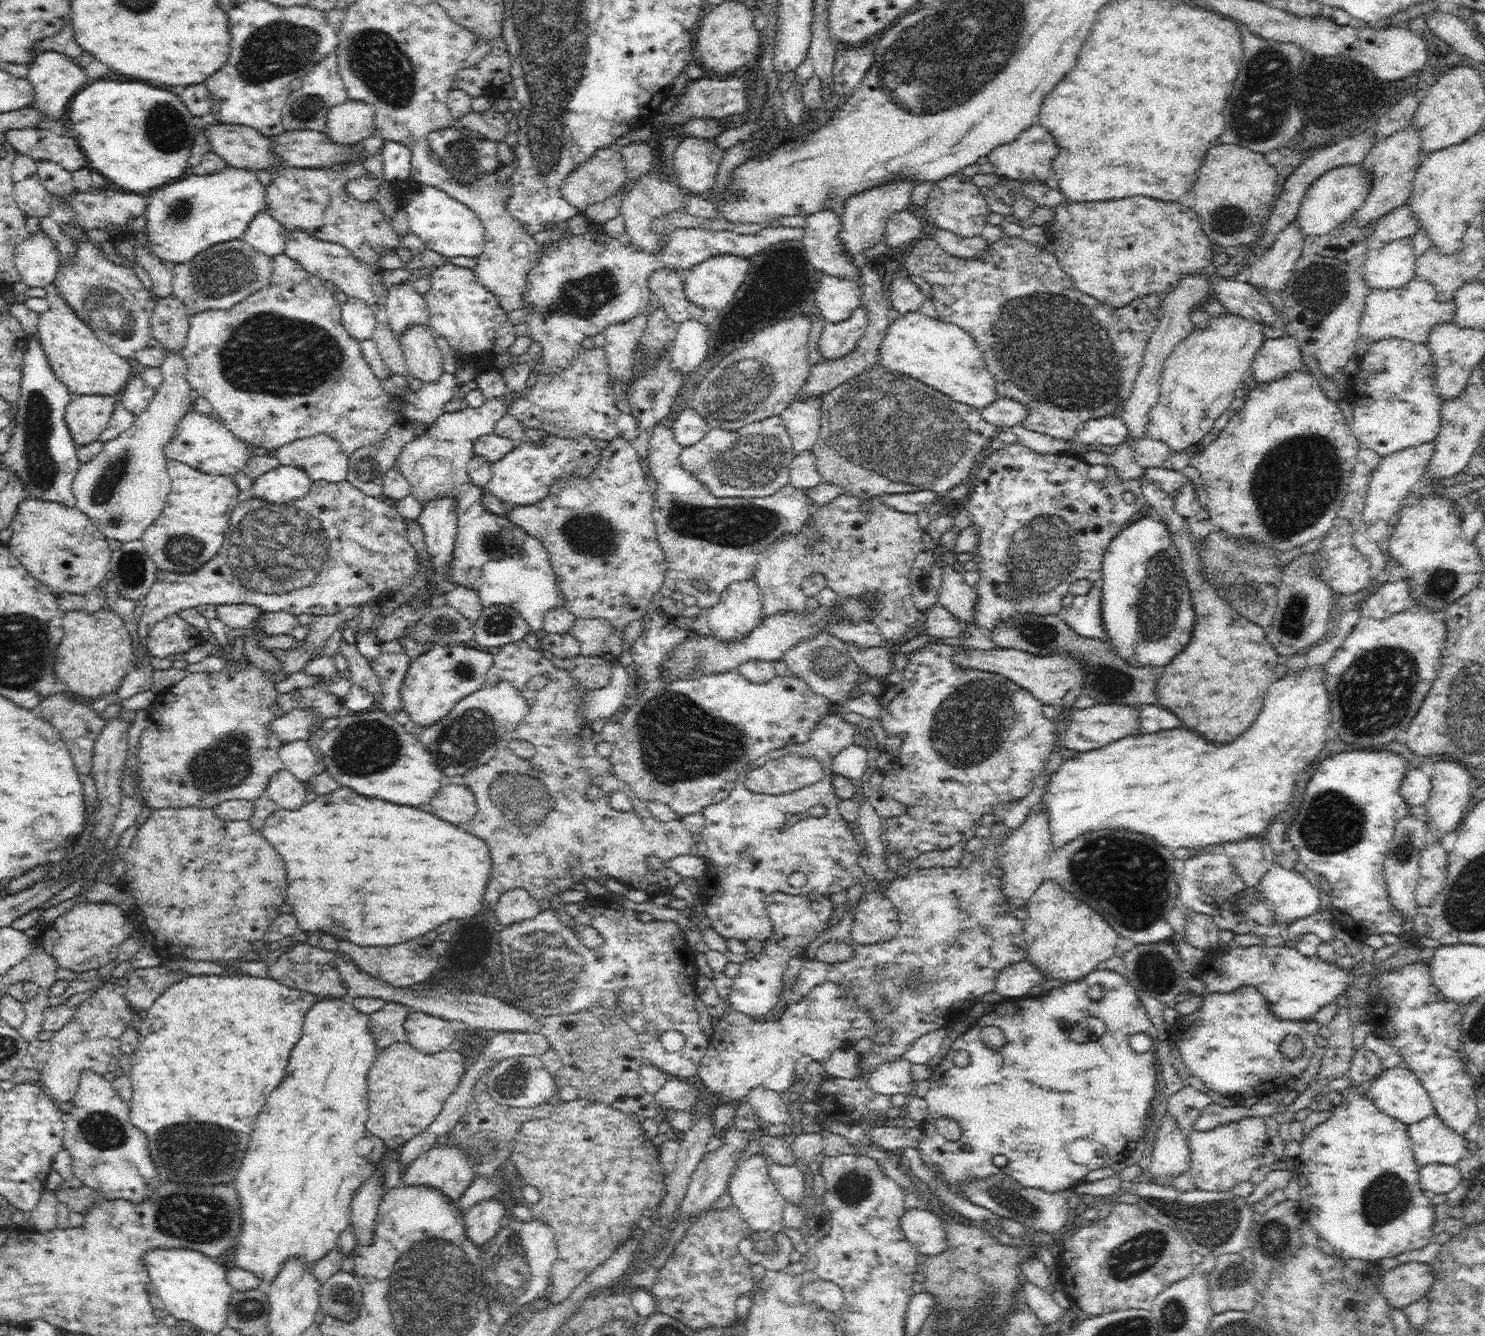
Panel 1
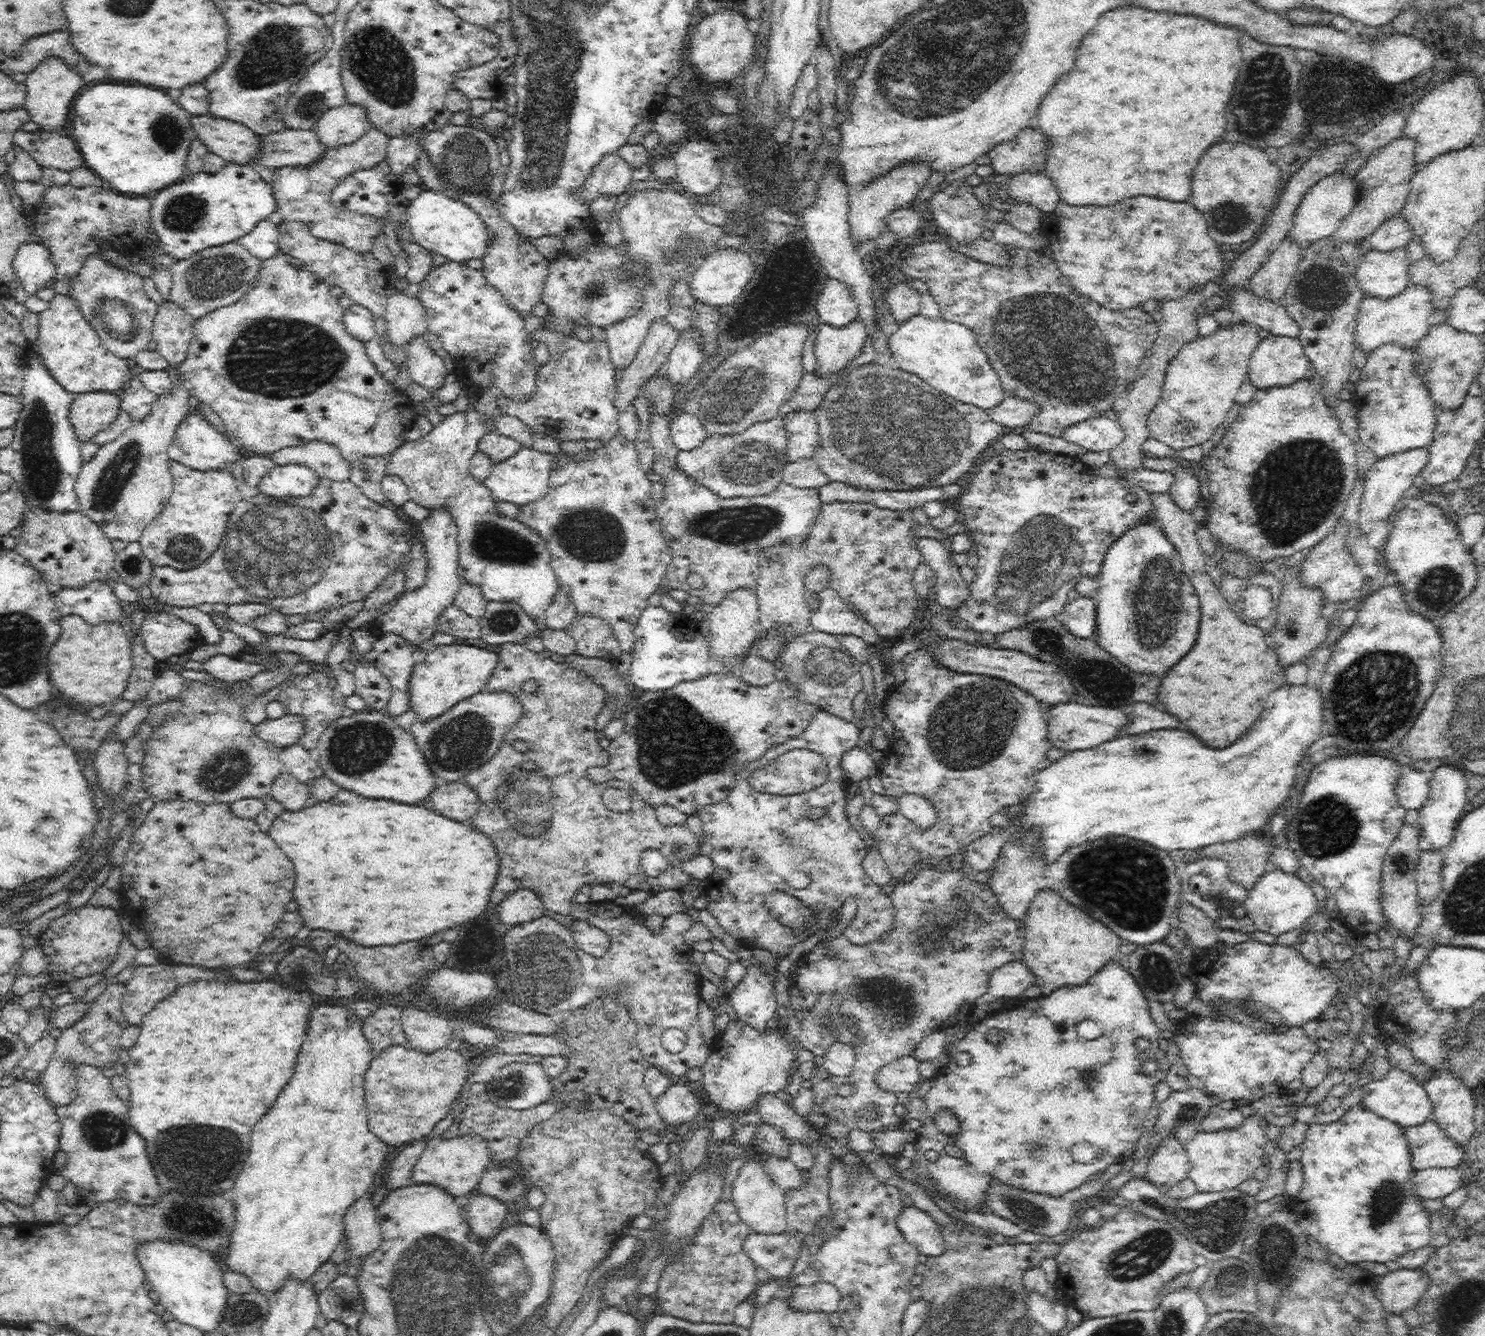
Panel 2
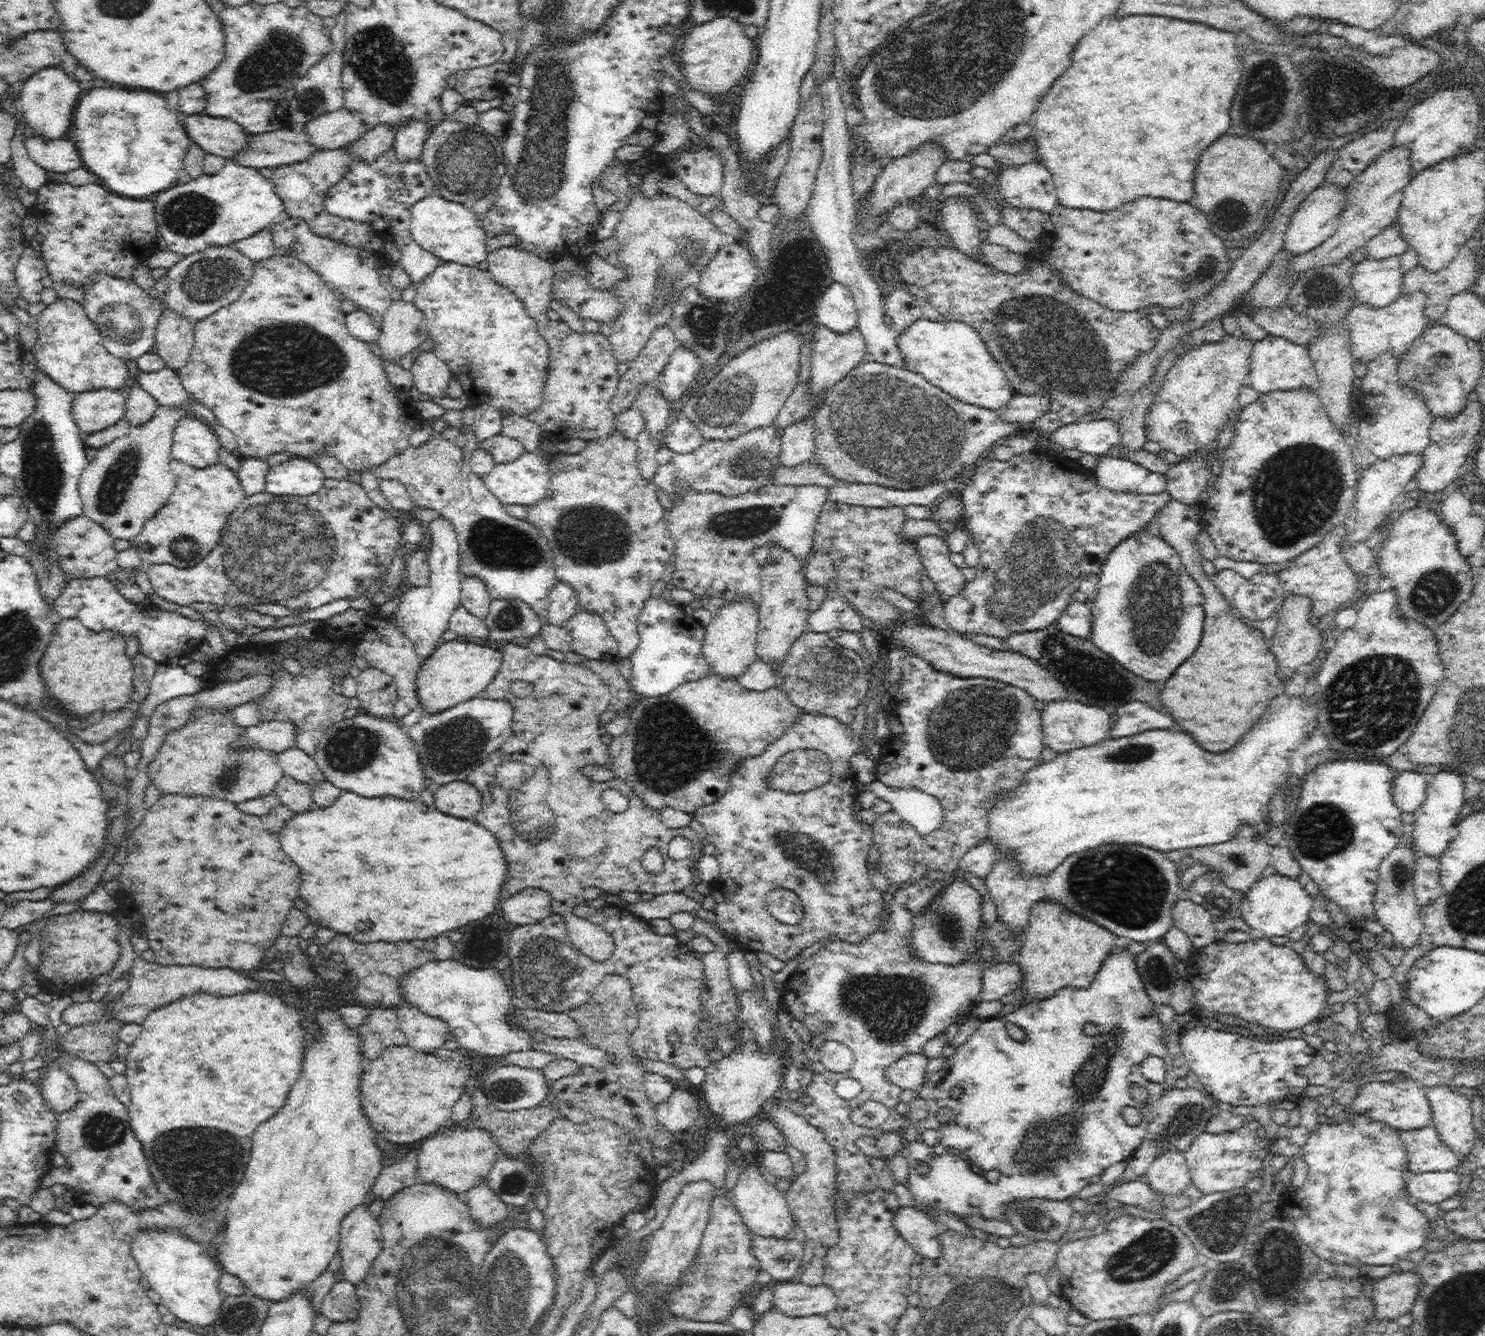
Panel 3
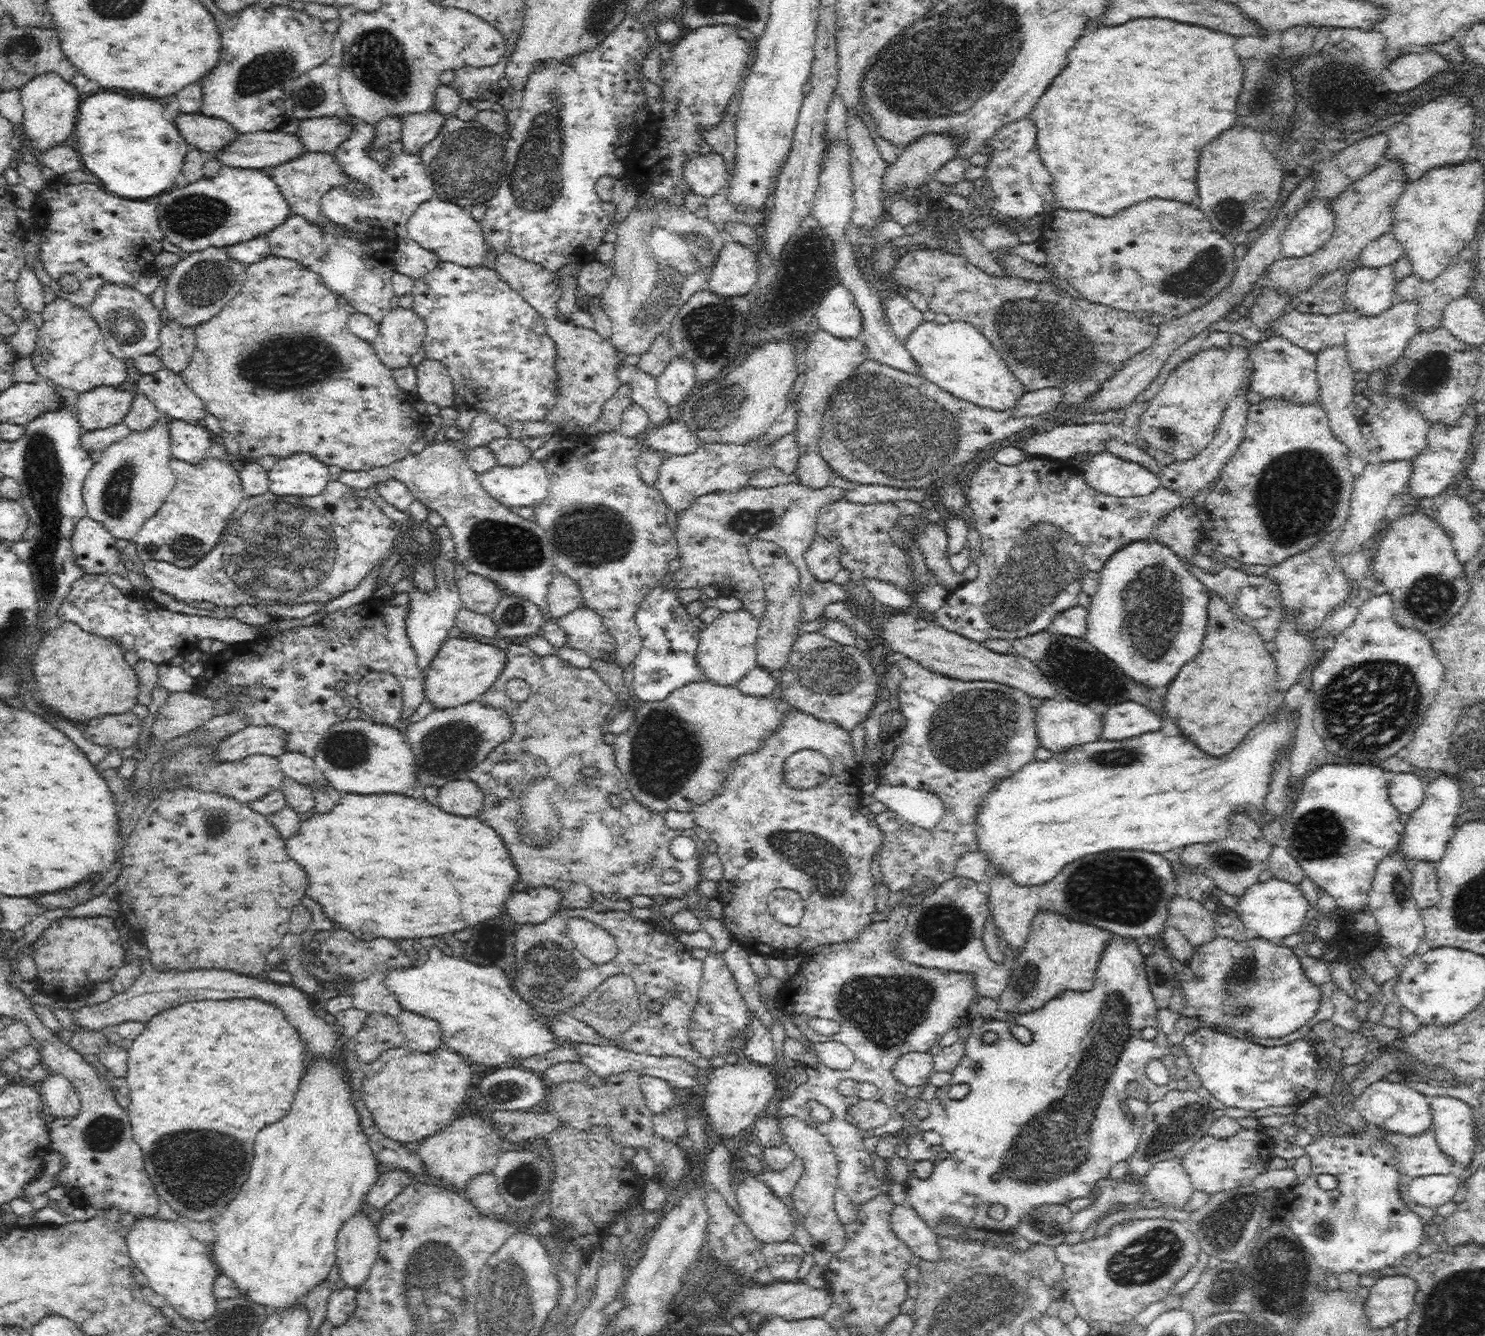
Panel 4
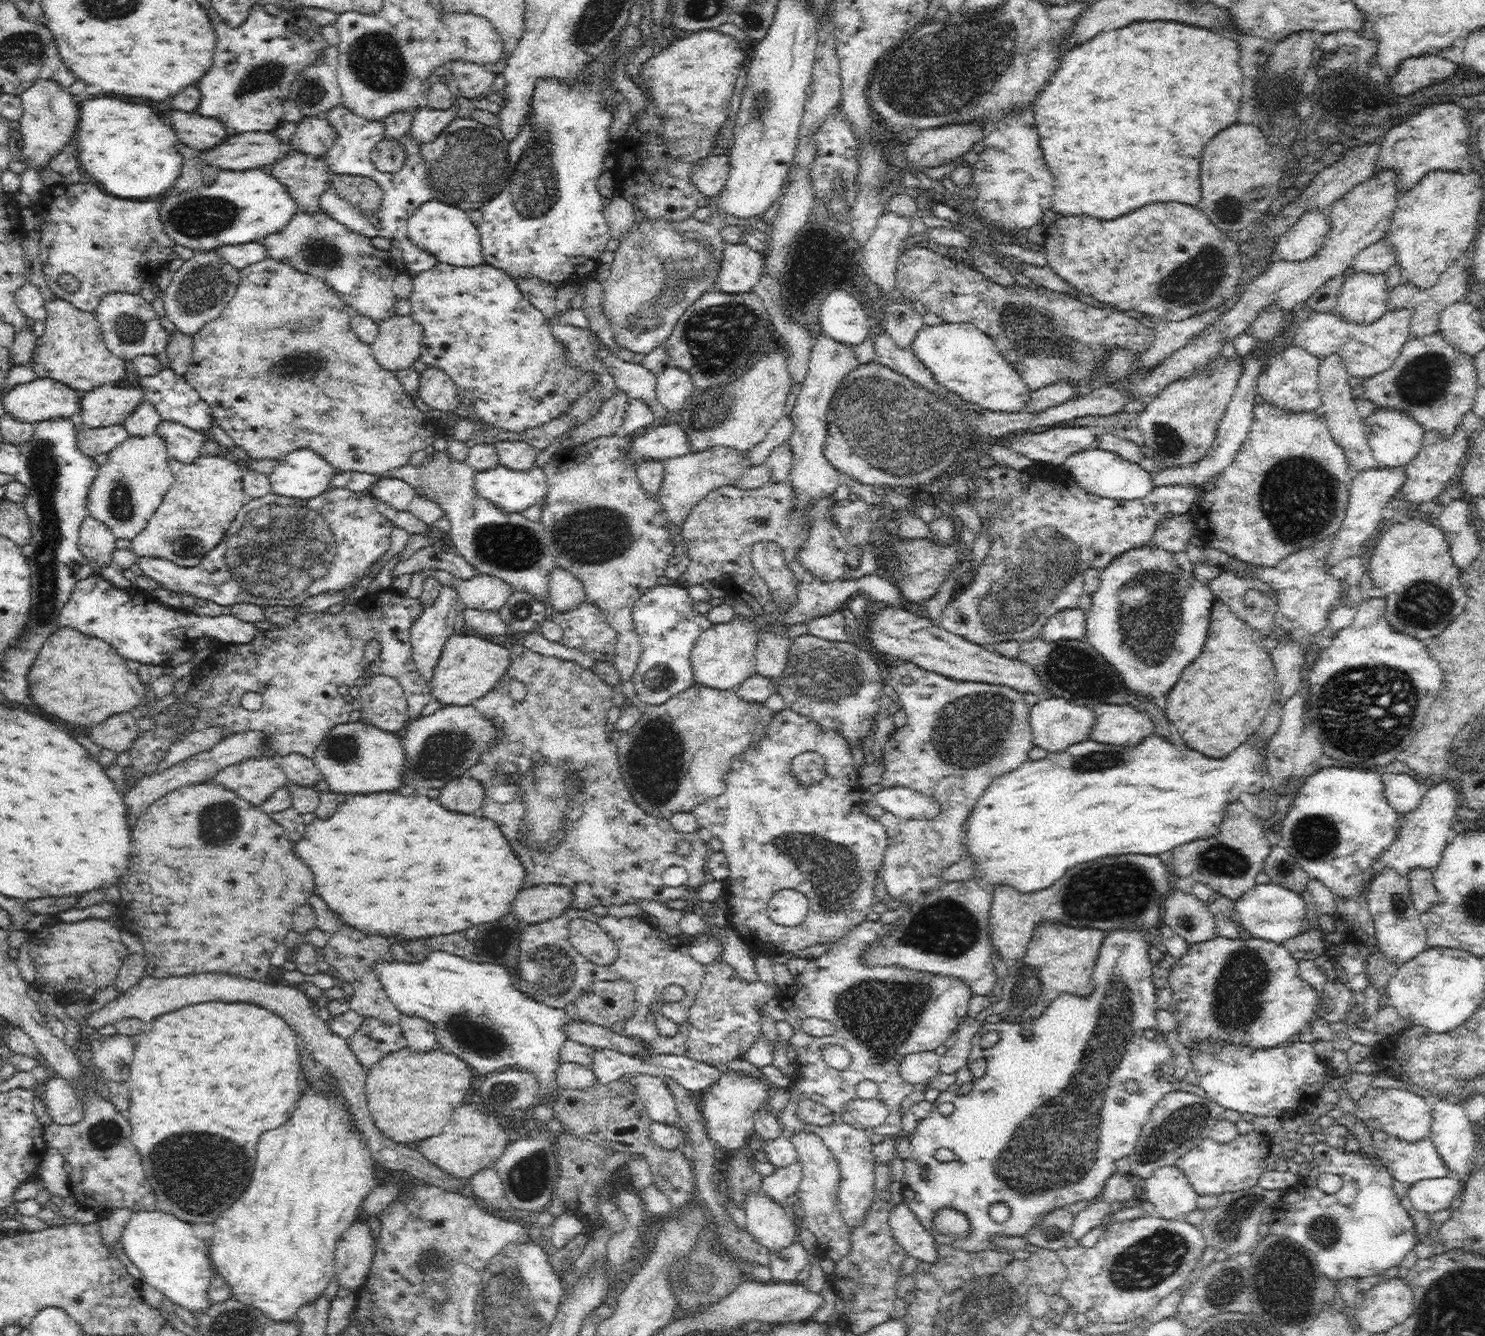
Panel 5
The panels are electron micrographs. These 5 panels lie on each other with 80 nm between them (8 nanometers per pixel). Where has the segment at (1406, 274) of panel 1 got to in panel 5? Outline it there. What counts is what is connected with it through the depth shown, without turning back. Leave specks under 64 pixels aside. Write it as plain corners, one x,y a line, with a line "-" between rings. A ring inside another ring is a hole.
1356,270
1346,277
1336,312
1356,322
1374,322
1390,309
1391,292
1386,272

